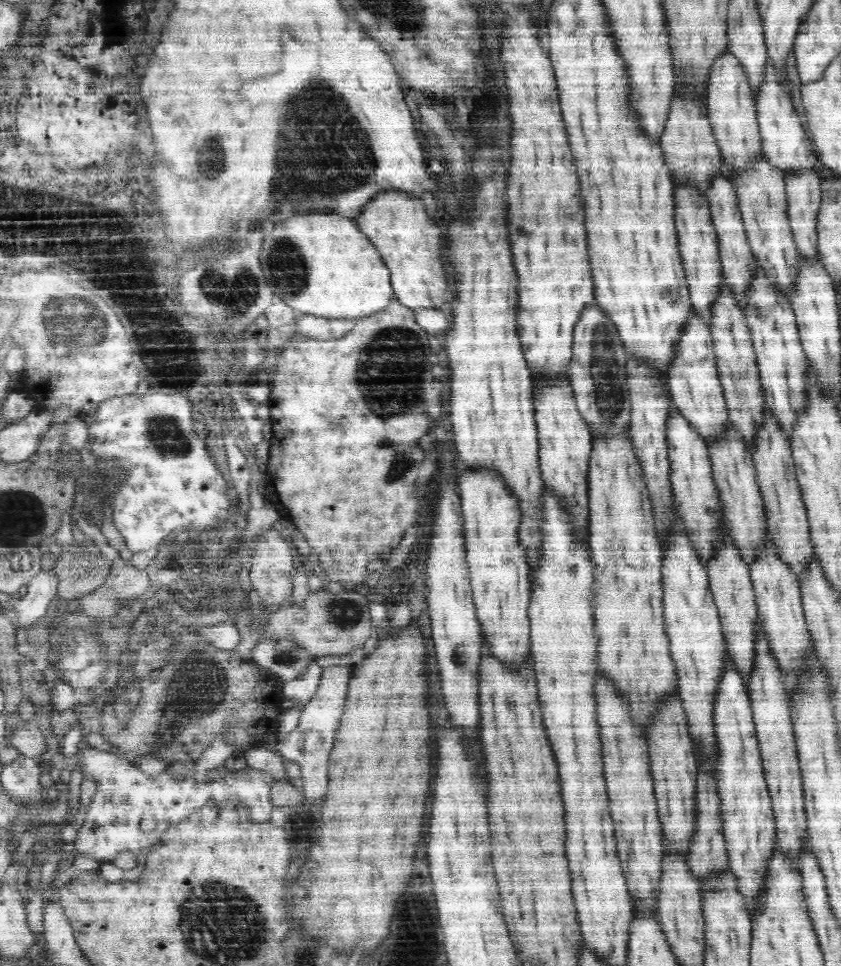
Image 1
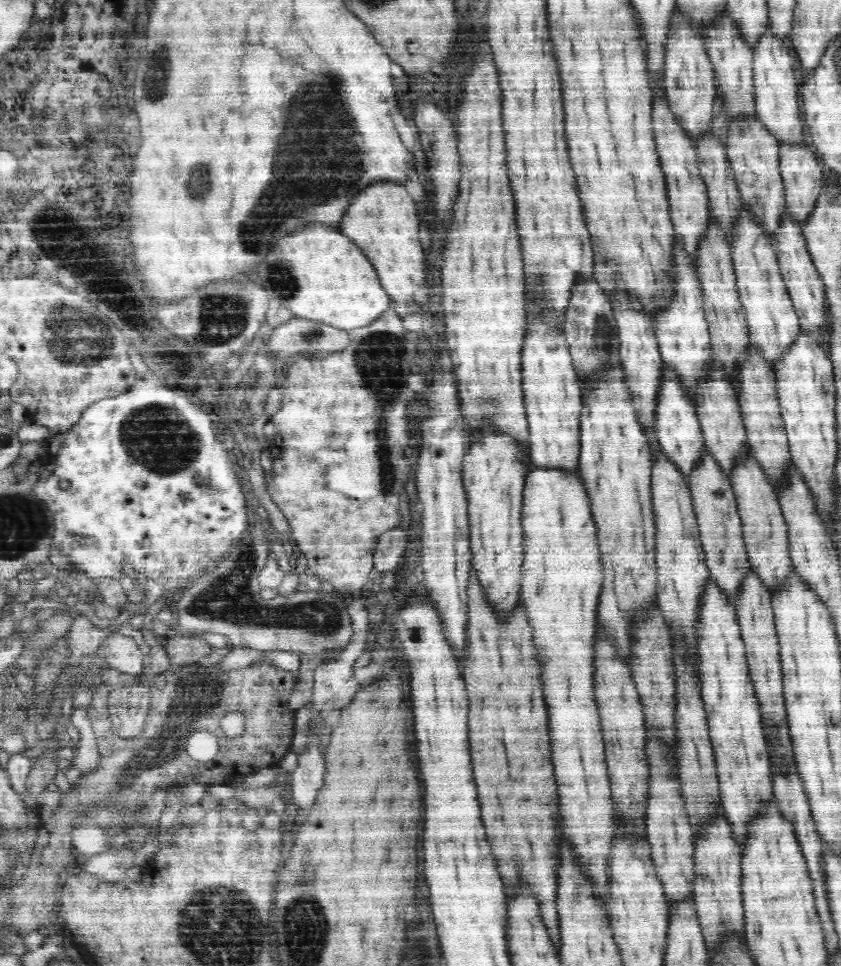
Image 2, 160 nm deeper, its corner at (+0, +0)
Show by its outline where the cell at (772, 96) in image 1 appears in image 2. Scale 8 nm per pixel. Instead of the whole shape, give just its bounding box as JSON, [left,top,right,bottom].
[753,31,806,145]

